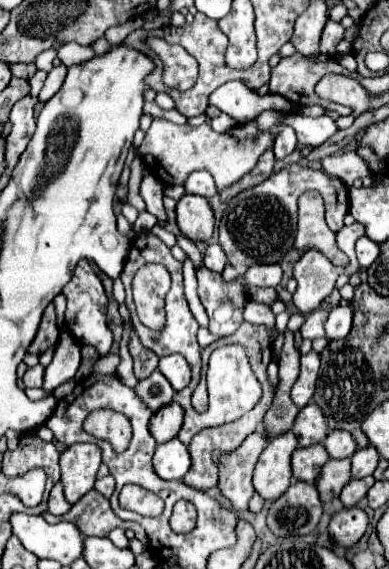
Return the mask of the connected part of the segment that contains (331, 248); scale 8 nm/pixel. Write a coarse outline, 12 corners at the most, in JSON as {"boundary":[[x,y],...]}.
{"boundary":[[318,192],[298,200],[294,248],[318,248],[334,266],[348,256],[324,222]]}

